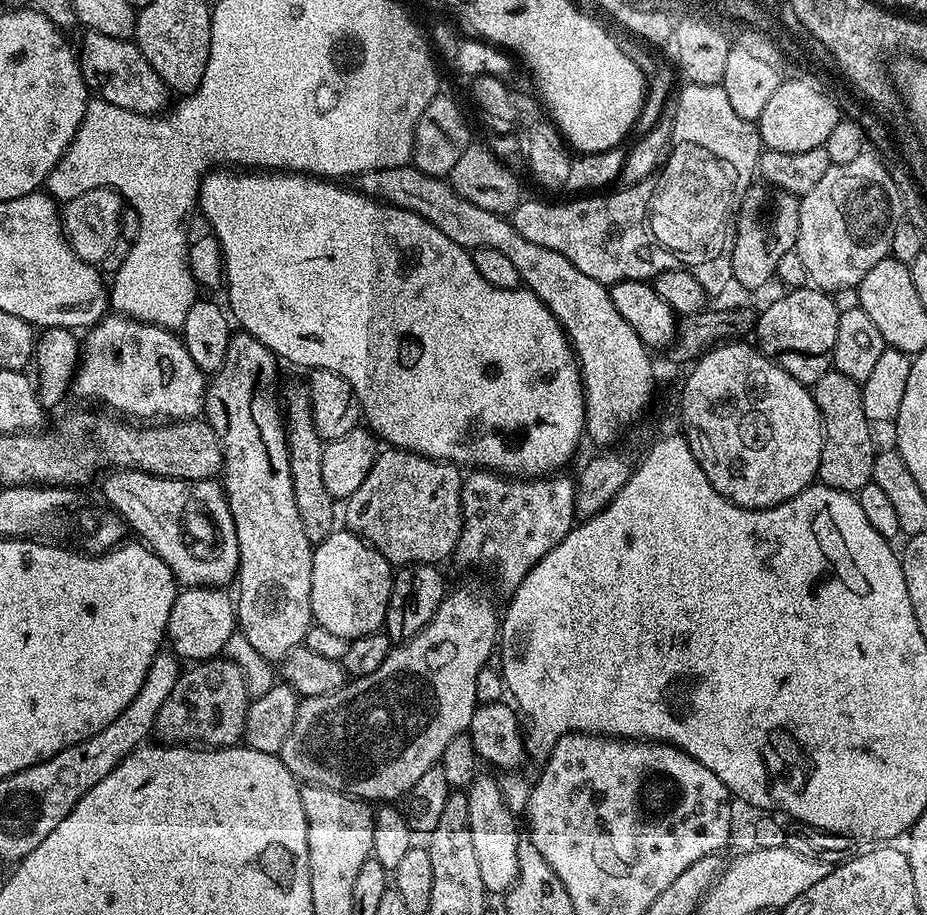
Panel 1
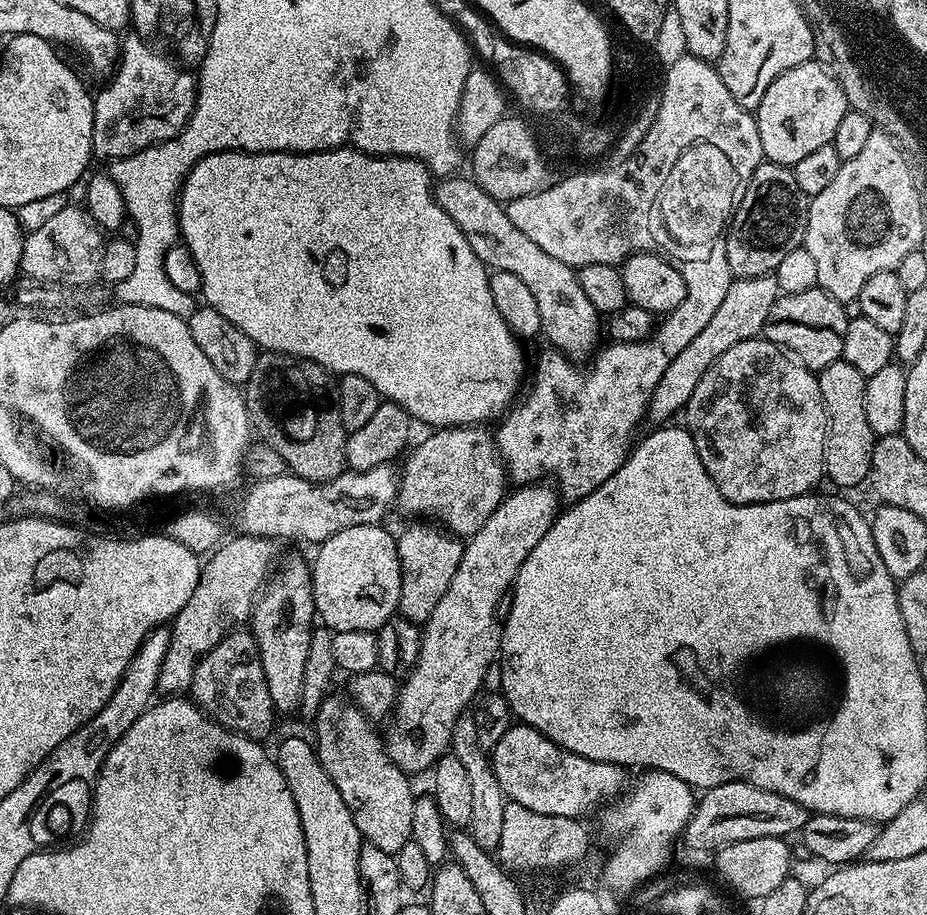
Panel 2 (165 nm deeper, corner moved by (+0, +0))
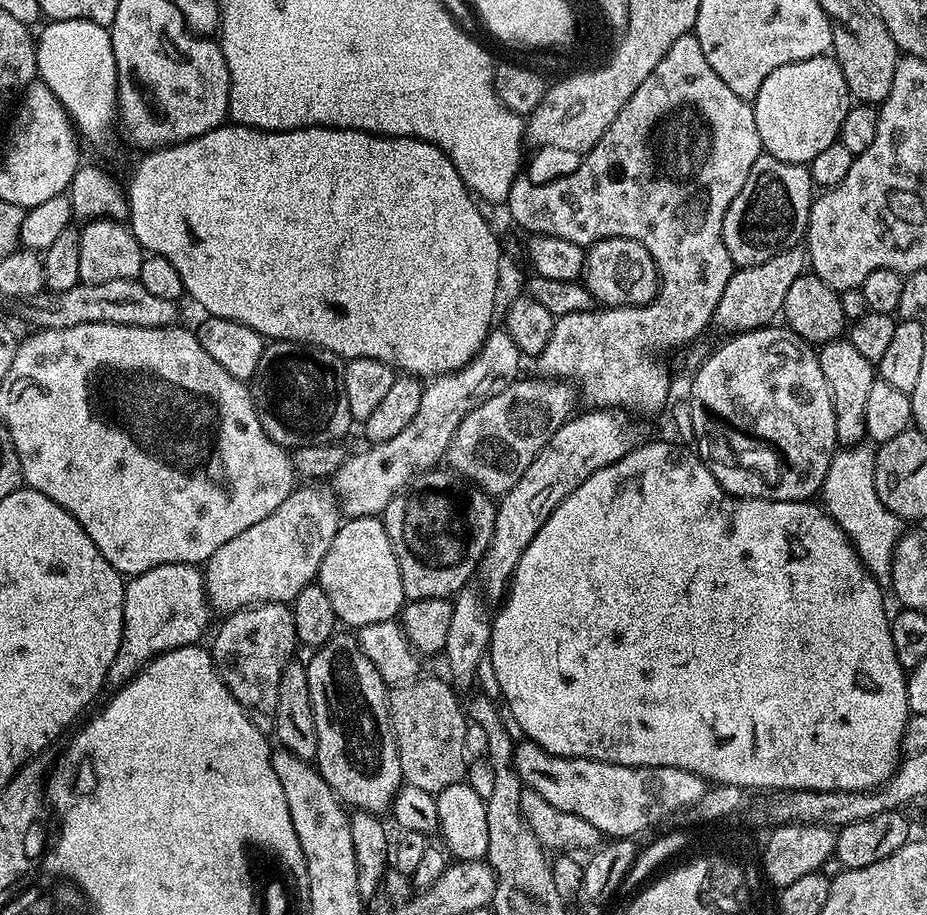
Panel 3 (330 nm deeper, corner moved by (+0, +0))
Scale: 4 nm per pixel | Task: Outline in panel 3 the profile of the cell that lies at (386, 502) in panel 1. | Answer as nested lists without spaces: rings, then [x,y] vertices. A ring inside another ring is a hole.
[[[516,378],[509,383],[507,388],[502,389],[494,398],[482,402],[454,430],[454,438],[448,447],[446,464],[449,469],[457,476],[463,476],[482,491],[487,492],[493,498],[499,498],[526,474],[526,466],[538,458],[542,446],[550,442],[550,438],[565,422],[573,415],[576,400],[578,404],[578,392],[571,383],[559,378],[539,378],[540,380],[520,380]]]

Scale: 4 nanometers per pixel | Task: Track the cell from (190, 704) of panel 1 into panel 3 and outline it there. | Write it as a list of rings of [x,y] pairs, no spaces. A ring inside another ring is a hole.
[[[254,604],[225,615],[223,620],[224,625],[210,643],[212,661],[254,726],[265,734],[271,733],[276,727],[278,684],[282,682],[284,667],[293,659],[292,651],[298,648],[292,609],[288,604]]]

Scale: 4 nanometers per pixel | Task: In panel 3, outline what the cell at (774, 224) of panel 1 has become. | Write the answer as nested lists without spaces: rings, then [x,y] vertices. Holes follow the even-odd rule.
[[[761,154],[754,166],[750,166],[750,174],[742,190],[738,191],[738,198],[734,198],[734,202],[726,210],[720,232],[722,243],[724,242],[723,251],[731,258],[736,268],[749,268],[797,247],[808,231],[808,212],[812,208],[813,199],[812,173],[805,165],[782,162],[773,156]]]

